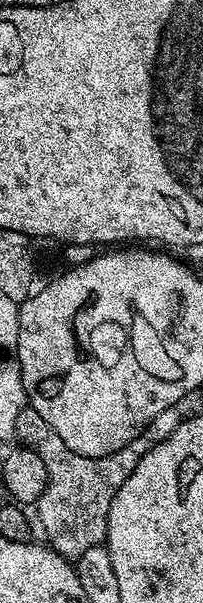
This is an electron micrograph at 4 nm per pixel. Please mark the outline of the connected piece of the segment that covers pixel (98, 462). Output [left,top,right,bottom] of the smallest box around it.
[16,405,182,561]

